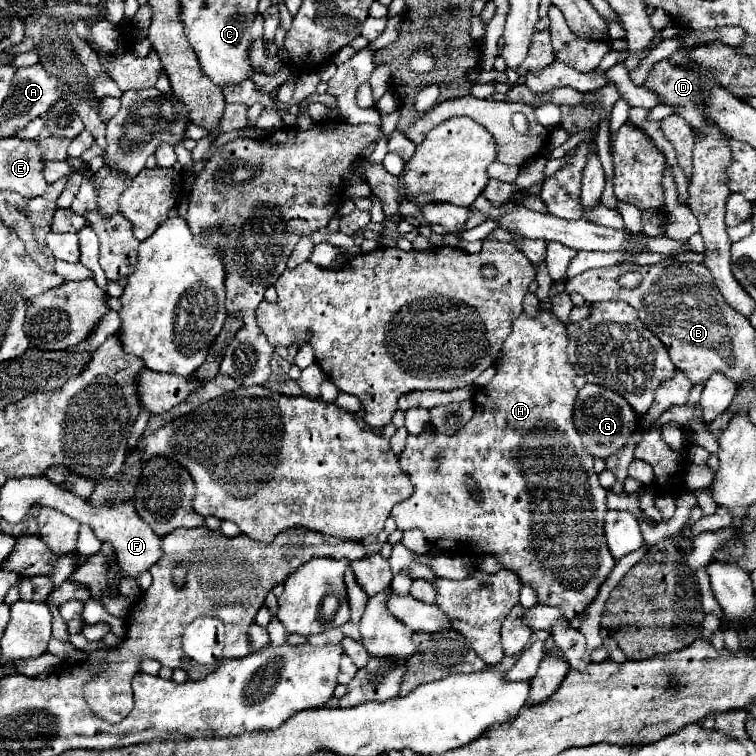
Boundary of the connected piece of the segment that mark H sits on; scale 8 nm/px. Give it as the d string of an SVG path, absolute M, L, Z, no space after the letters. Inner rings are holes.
M538 306L536 316L522 312L502 344L502 358L496 362L494 380L472 398L474 416L470 422L454 436L442 436L434 428L408 434L400 462L406 474L410 474L414 492L392 508L392 518L398 530L418 528L432 546L448 554L498 556L504 568L514 570L522 582L534 588L538 602L560 608L572 620L594 600L616 560L606 546L604 534L608 490L600 486L594 472L594 456L582 446L580 434L574 428L572 412L578 396L574 380L578 374L568 362L566 346L566 328L554 312L542 306ZM466 476L472 476L482 492L482 502L470 498Z

